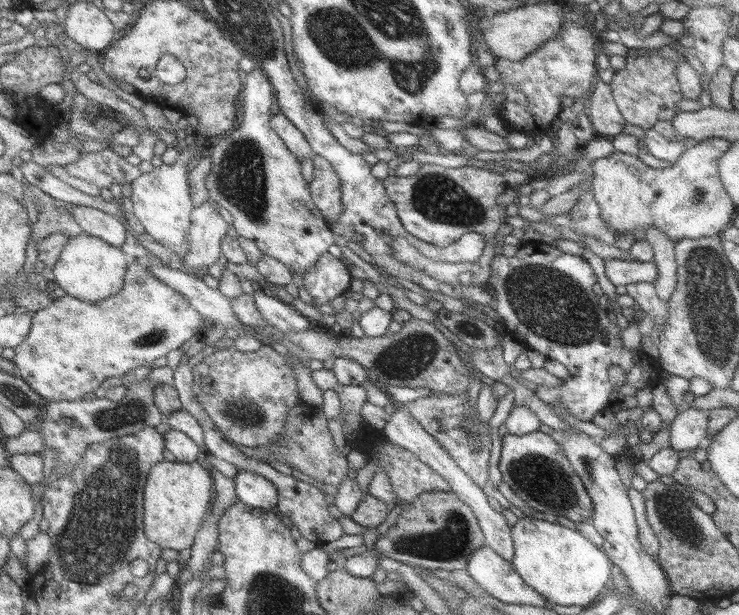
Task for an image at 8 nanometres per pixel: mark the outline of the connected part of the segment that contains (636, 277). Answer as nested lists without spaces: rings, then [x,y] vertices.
[[[608,259],[605,261],[605,273],[614,286],[628,284],[655,283],[658,278],[656,263]]]

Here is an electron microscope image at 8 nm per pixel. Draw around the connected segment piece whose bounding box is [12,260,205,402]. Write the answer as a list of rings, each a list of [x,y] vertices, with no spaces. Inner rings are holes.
[[[136,260],[130,265],[125,290],[116,297],[100,303],[86,303],[66,295],[35,313],[33,332],[15,349],[16,356],[12,361],[17,366],[16,375],[26,379],[44,398],[54,402],[74,402],[96,392],[104,380],[122,378],[140,366],[150,367],[154,360],[182,348],[201,332],[204,319],[186,296],[162,282],[142,260]]]

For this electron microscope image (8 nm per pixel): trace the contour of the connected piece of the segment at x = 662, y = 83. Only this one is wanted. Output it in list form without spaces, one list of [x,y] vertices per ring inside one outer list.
[[[627,54],[626,67],[615,72],[609,86],[624,120],[644,130],[657,122],[671,121],[680,112],[676,105],[684,100],[676,77],[676,62],[660,55],[635,58]]]

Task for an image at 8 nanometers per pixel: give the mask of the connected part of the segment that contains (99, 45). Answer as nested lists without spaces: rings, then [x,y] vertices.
[[[78,1],[68,8],[66,31],[84,50],[103,54],[117,42],[119,31],[106,14],[92,1]]]

